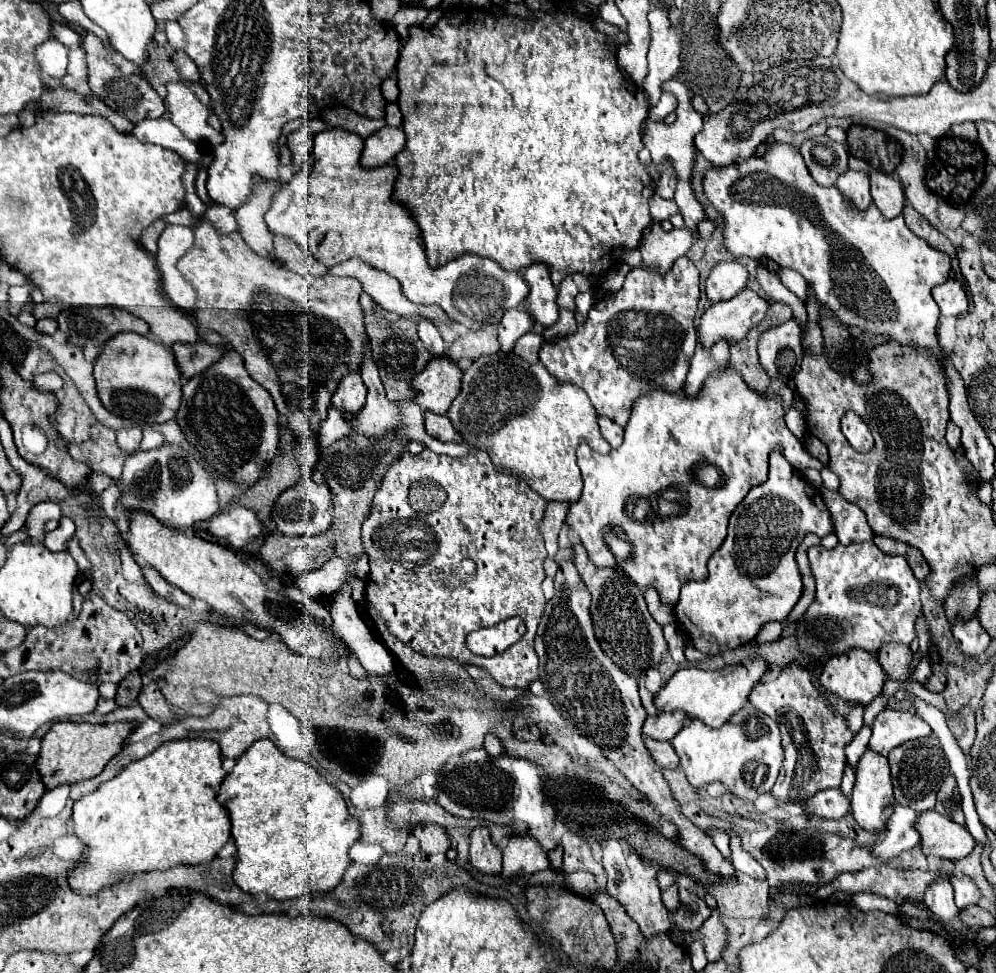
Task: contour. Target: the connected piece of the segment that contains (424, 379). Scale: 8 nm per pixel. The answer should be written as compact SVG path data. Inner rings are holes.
M441 356L441 358L431 358L429 364L425 366L425 370L413 380L413 388L417 392L415 402L419 406L423 406L425 410L431 410L435 414L447 414L453 398L459 394L461 388L461 374L463 370L459 368L457 362L453 362L449 356Z

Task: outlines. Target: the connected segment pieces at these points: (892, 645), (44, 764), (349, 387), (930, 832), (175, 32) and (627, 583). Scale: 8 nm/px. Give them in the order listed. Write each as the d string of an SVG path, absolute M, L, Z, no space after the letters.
M887 642L879 650L879 662L885 668L889 678L905 680L907 678L907 664L911 662L911 648L901 646L901 642Z
M57 722L41 740L41 756L37 760L37 770L47 790L65 782L81 782L97 776L105 764L117 756L133 730L133 722L113 722L113 724L89 724L89 722Z
M349 372L337 386L337 390L333 392L333 398L331 402L339 408L339 410L351 410L353 414L357 410L363 408L365 404L365 396L367 396L367 390L365 390L365 384L361 380L361 374L359 372Z
M935 810L921 812L915 826L921 834L921 846L927 856L937 856L955 862L959 858L969 856L977 846L977 840L965 826L941 816Z
M167 22L165 32L167 32L169 44L175 46L175 50L183 50L183 30L181 30L181 26L177 22Z
M579 540L573 542L573 550L575 550L575 566L587 590L593 596L591 616L595 624L595 636L603 652L609 654L611 660L629 674L639 674L651 666L657 666L663 658L663 652L667 652L667 642L663 638L663 628L653 620L653 616L647 610L643 592L635 586L633 580L629 580L629 576L623 574L623 570L595 568L595 564L589 560L587 550Z

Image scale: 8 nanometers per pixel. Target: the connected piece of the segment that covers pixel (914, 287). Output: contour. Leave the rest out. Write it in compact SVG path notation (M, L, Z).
M773 142L769 144L769 150L767 150L767 158L757 158L757 156L751 156L751 158L745 158L745 160L737 160L733 166L723 166L723 168L711 168L705 172L705 194L709 198L709 202L717 208L719 214L723 214L725 218L725 248L733 254L733 256L749 256L749 258L771 258L773 262L777 262L779 266L785 266L785 268L791 268L791 270L797 270L805 280L807 284L813 288L815 296L819 302L823 302L843 324L847 326L855 326L863 332L875 332L875 334L881 334L893 342L899 342L899 344L909 344L913 348L923 348L927 350L929 354L933 354L935 358L943 360L941 356L941 346L939 346L939 338L937 338L937 322L939 322L939 306L935 304L933 296L931 296L931 288L935 284L943 284L947 278L949 278L949 270L951 270L951 260L947 254L931 248L925 240L921 240L919 236L915 236L907 226L905 226L905 220L903 216L897 216L897 218L883 218L883 214L877 210L877 206L873 206L873 202L869 204L869 210L857 210L839 190L837 186L831 186L831 188L823 188L819 186L813 176L809 174L805 162L803 162L803 156L799 154L799 148L791 146L791 144L779 144L779 142Z

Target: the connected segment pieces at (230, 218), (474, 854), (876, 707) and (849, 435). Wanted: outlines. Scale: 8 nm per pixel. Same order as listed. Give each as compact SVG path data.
M209 206L209 210L205 212L205 218L223 234L235 232L237 230L237 222L235 222L235 214L233 210L225 210L225 206Z
M477 826L471 832L469 862L483 874L499 874L501 872L501 850L493 844L491 832L487 826Z
M881 693L865 707L863 715L863 721L865 725L872 727L873 720L876 718L877 714L887 707L888 698L889 697L887 695Z
M847 412L841 420L841 430L845 434L845 438L849 440L849 444L857 450L857 452L867 452L873 446L873 436L871 430L867 428L867 424L853 412Z

